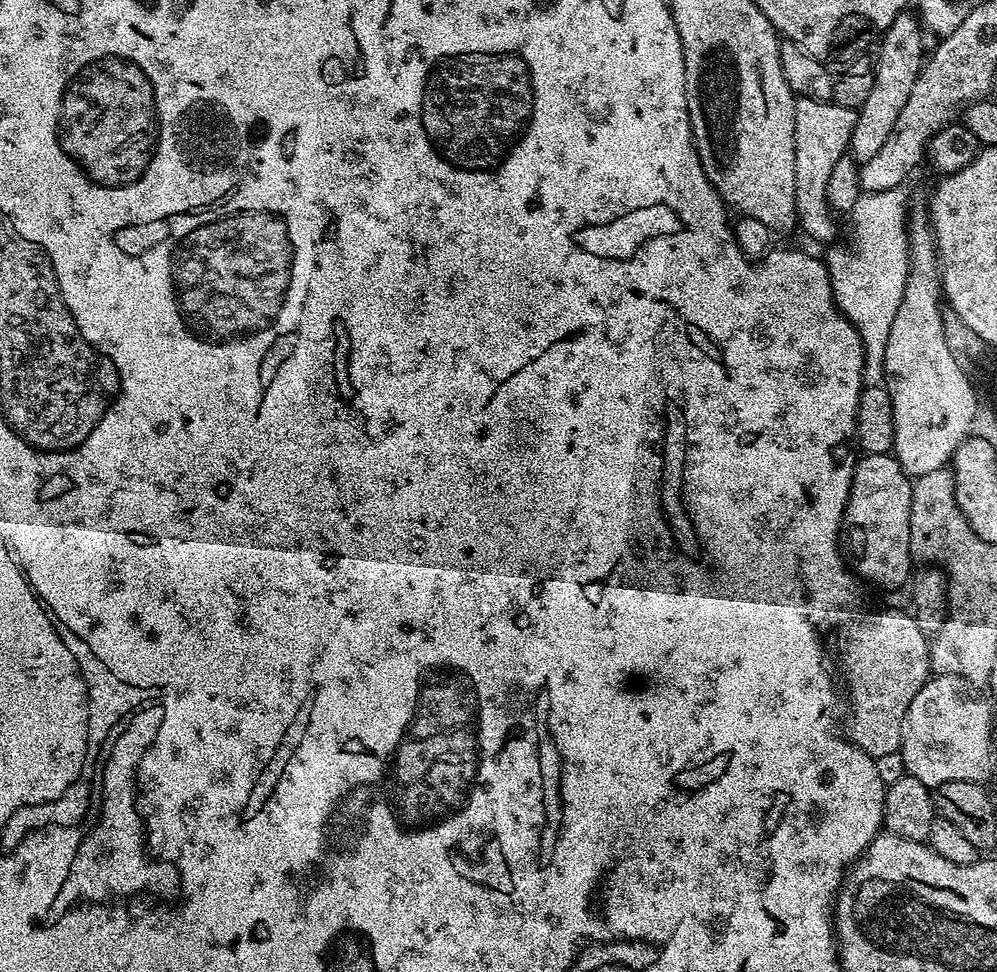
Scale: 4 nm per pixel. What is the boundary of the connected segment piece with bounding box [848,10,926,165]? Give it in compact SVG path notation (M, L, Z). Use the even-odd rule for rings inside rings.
M905 10L890 22L890 28L878 41L880 50L875 53L873 86L866 102L857 111L854 134L850 134L848 143L850 155L859 165L870 162L870 158L878 154L890 130L894 130L894 122L898 122L898 114L902 114L902 106L906 106L910 90L914 90L914 82L926 59L926 47L920 41L920 32L922 33L921 21L911 11Z

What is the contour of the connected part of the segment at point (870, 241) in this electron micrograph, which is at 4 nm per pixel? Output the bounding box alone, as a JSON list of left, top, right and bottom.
[827,187,910,385]

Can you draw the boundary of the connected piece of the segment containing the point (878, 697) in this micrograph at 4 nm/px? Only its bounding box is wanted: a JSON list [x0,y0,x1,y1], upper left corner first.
[840,608,932,760]

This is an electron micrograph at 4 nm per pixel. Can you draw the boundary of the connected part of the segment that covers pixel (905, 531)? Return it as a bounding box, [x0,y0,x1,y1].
[842,452,914,588]

